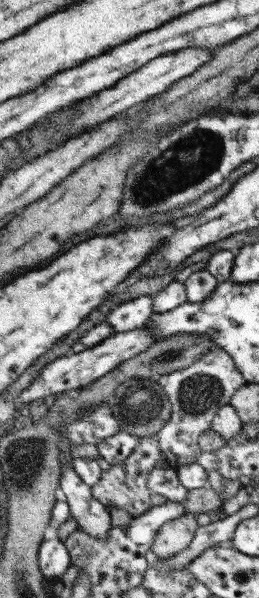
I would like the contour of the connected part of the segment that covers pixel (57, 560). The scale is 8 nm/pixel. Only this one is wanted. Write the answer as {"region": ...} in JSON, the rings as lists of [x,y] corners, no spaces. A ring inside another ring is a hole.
{"region":[[[59,537],[45,540],[39,553],[39,564],[47,578],[57,578],[68,573],[72,567],[72,555]]]}

